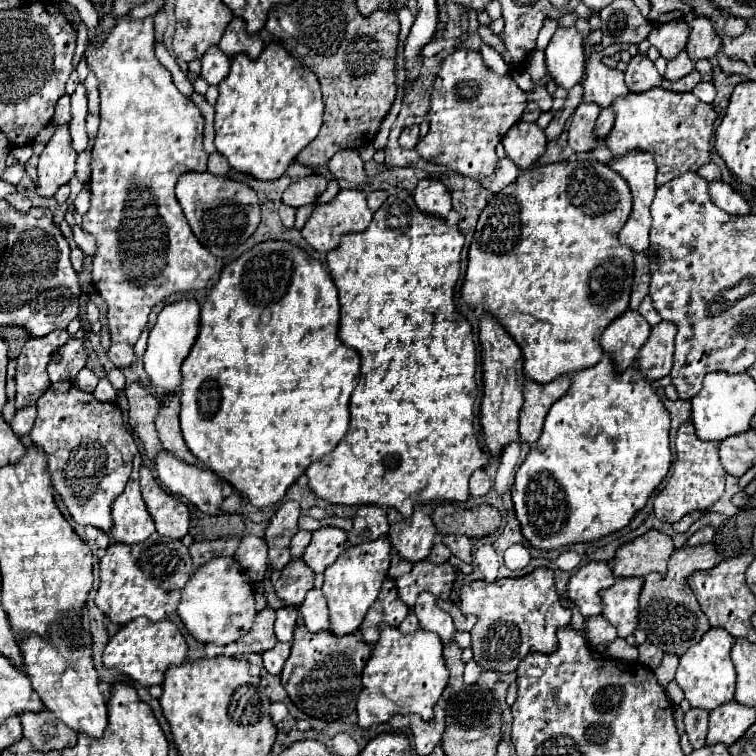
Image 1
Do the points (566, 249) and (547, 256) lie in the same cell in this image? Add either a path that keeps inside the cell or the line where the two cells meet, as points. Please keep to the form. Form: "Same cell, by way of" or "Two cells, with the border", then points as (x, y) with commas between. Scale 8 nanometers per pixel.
Same cell, by way of (556, 249)

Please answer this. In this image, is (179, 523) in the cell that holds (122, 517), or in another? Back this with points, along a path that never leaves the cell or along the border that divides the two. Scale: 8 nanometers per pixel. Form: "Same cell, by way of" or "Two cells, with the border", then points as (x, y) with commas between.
Two cells, with the border (143, 465), (140, 471), (141, 492), (143, 500), (147, 505), (147, 510), (149, 510), (151, 516), (153, 517), (156, 526), (156, 531)

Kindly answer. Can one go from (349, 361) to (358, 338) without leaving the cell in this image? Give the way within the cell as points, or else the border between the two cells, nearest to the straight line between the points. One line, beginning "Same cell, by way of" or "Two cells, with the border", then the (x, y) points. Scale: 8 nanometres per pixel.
Two cells, with the border (341, 441), (347, 433), (350, 422), (350, 397), (361, 379), (361, 355), (355, 348), (347, 346), (339, 338), (340, 300), (337, 285), (327, 265)

